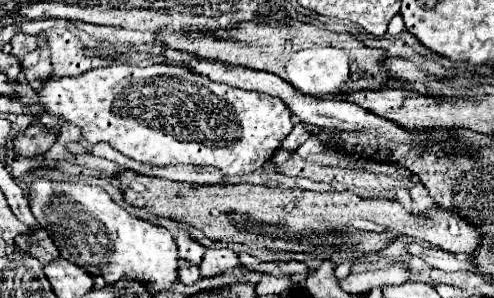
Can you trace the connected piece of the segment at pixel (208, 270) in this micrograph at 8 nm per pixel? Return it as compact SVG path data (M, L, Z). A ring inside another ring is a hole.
M222 247L222 249L206 249L204 259L198 269L204 277L212 277L212 275L224 273L226 269L236 267L236 265L240 265L240 261L236 259L236 253L228 247Z

